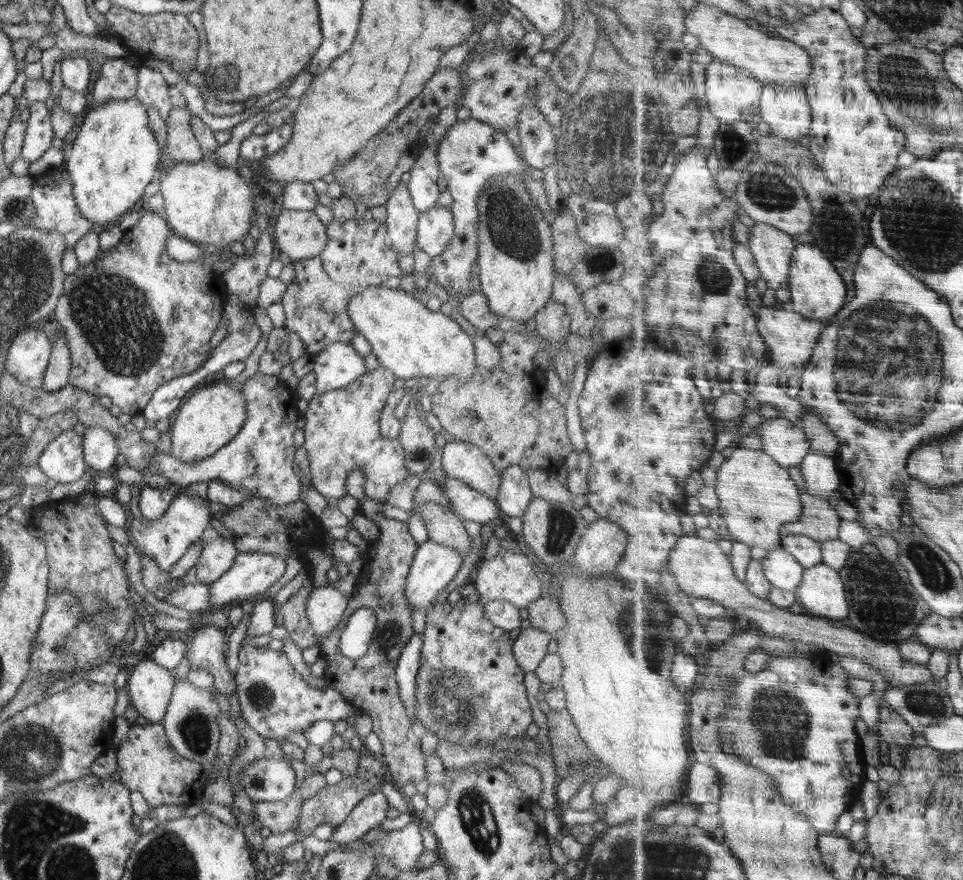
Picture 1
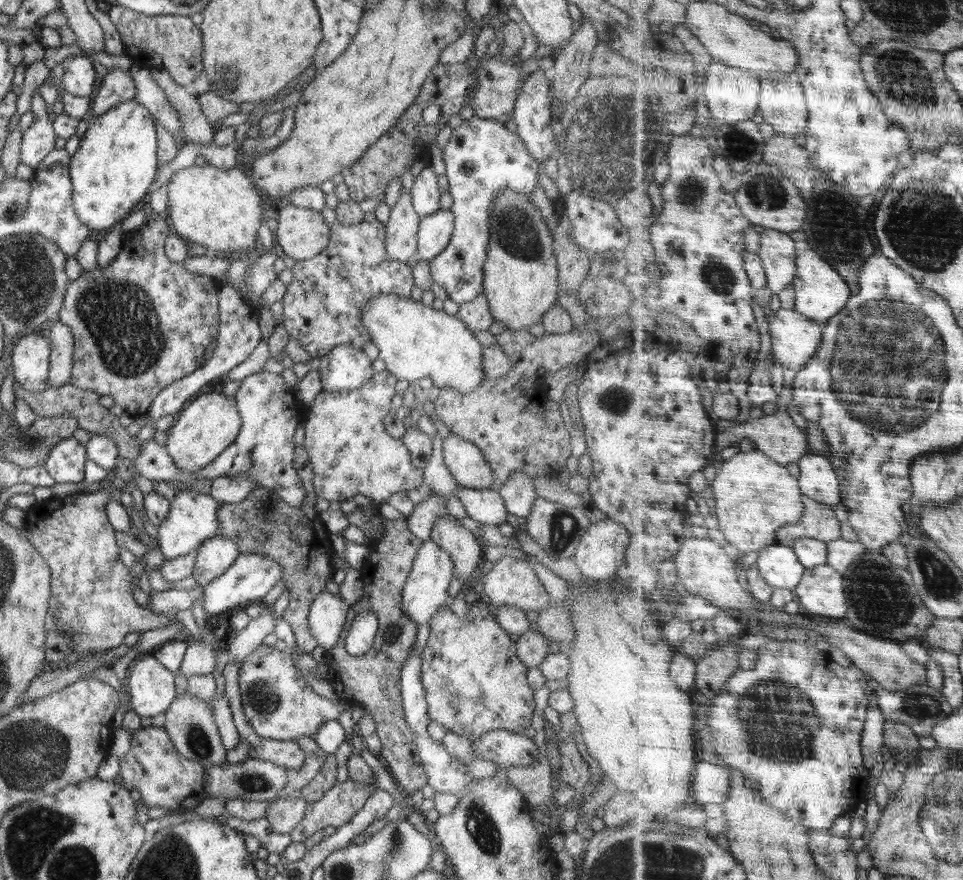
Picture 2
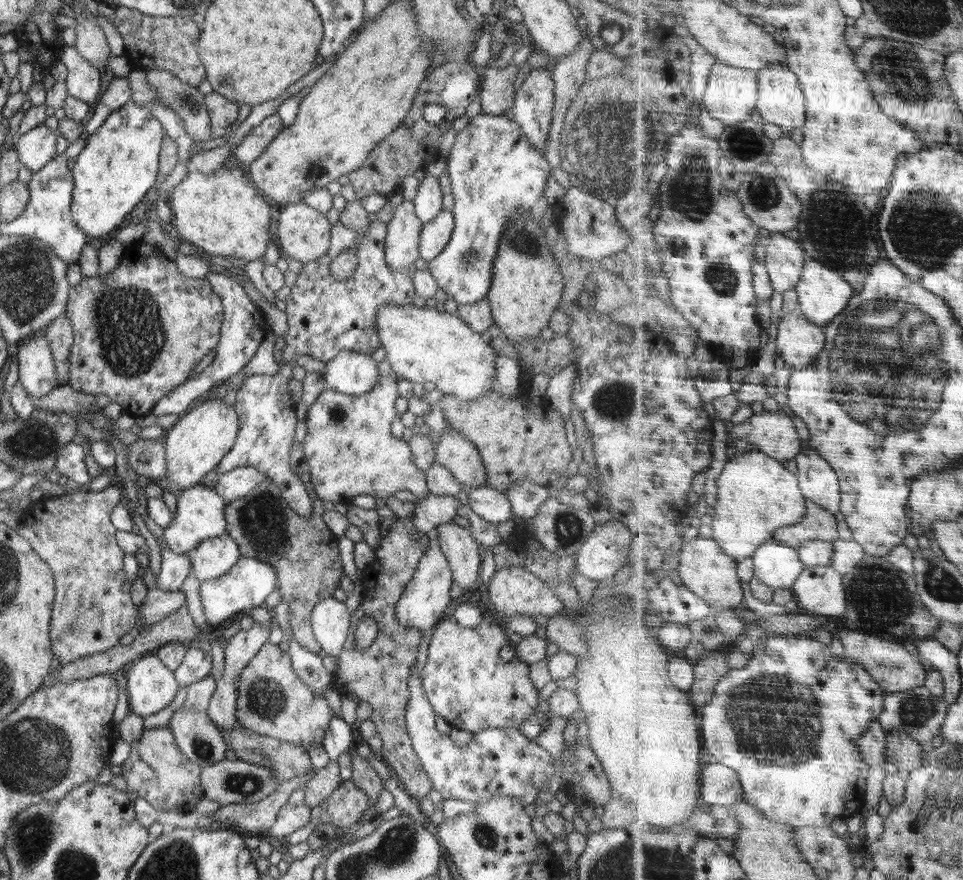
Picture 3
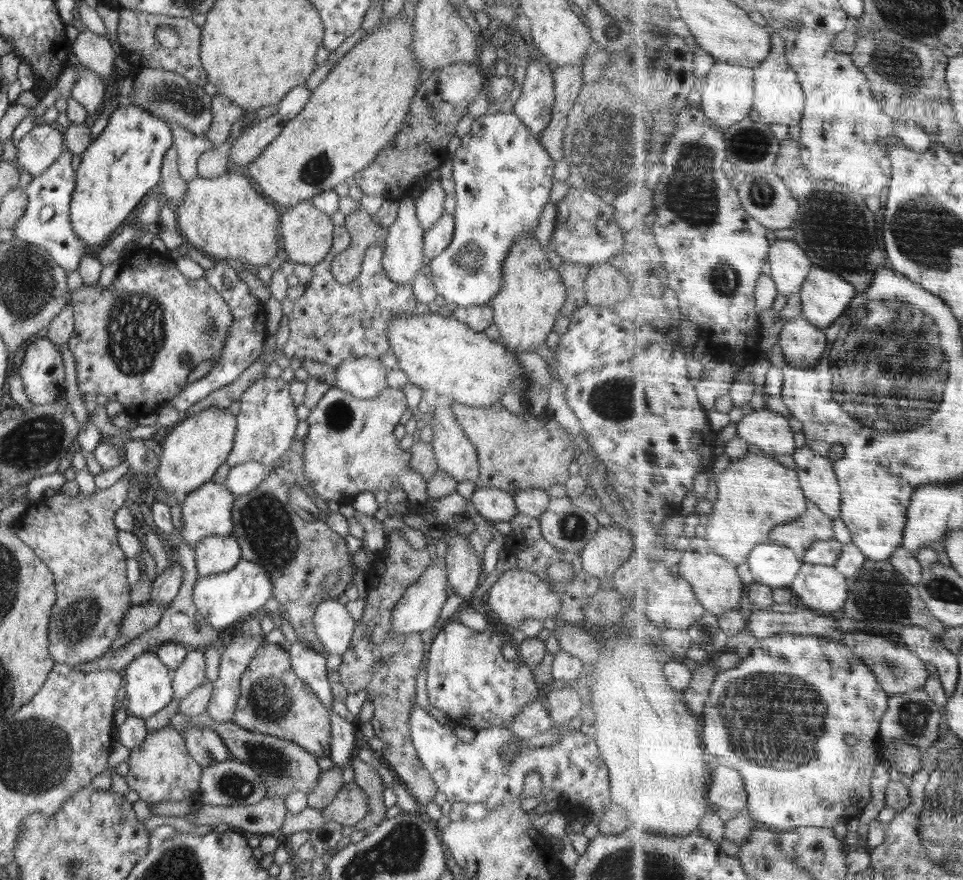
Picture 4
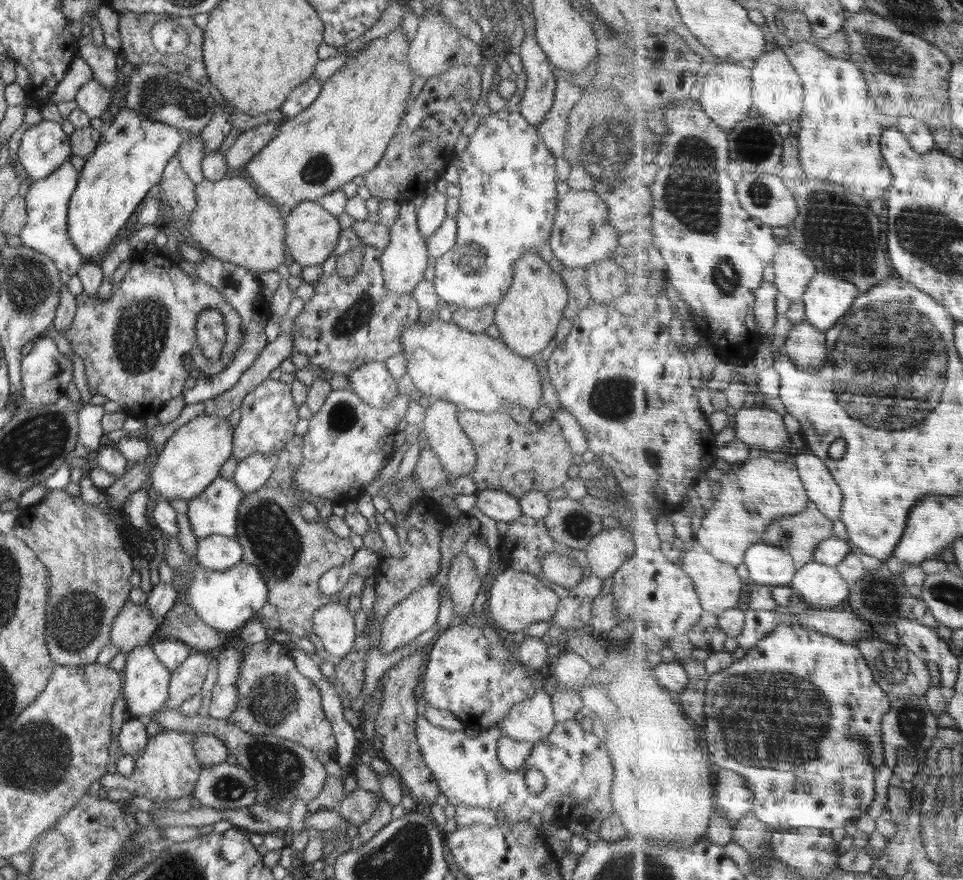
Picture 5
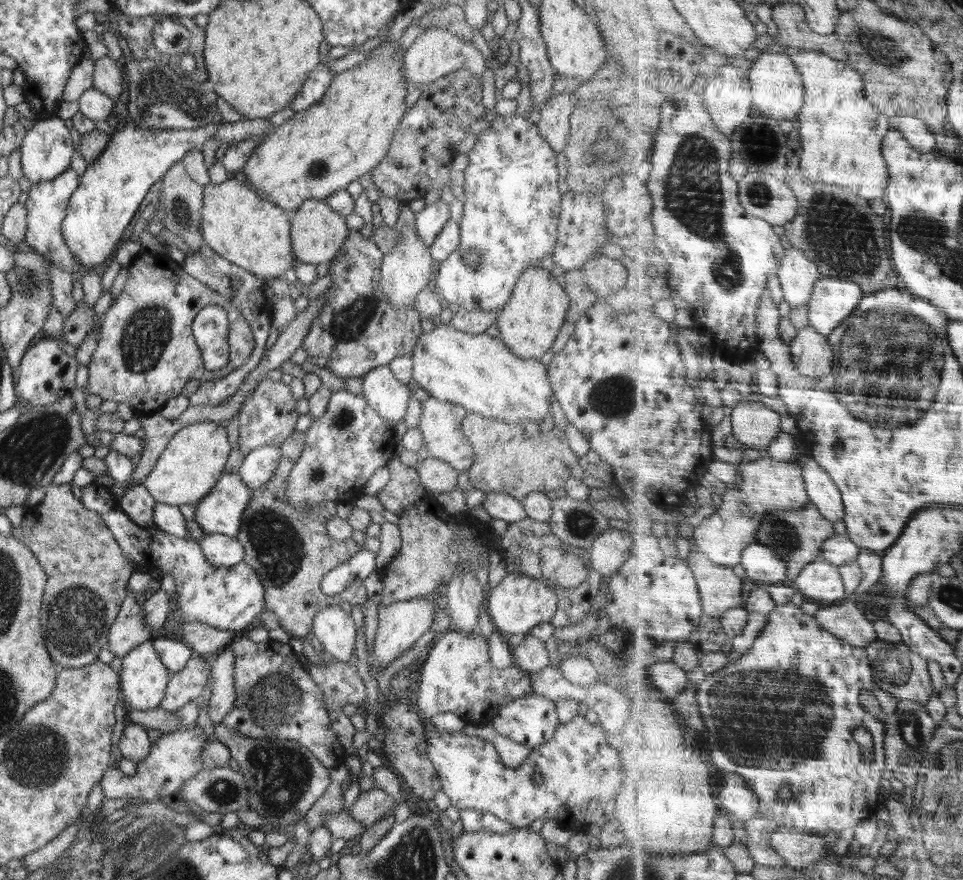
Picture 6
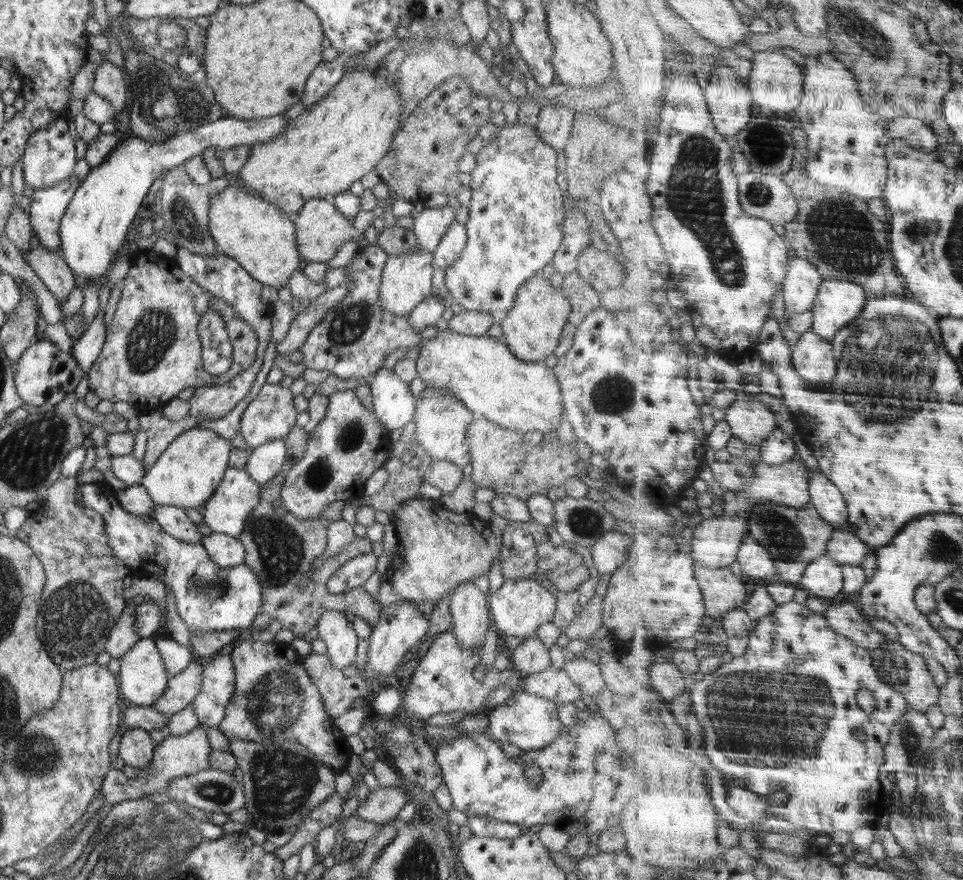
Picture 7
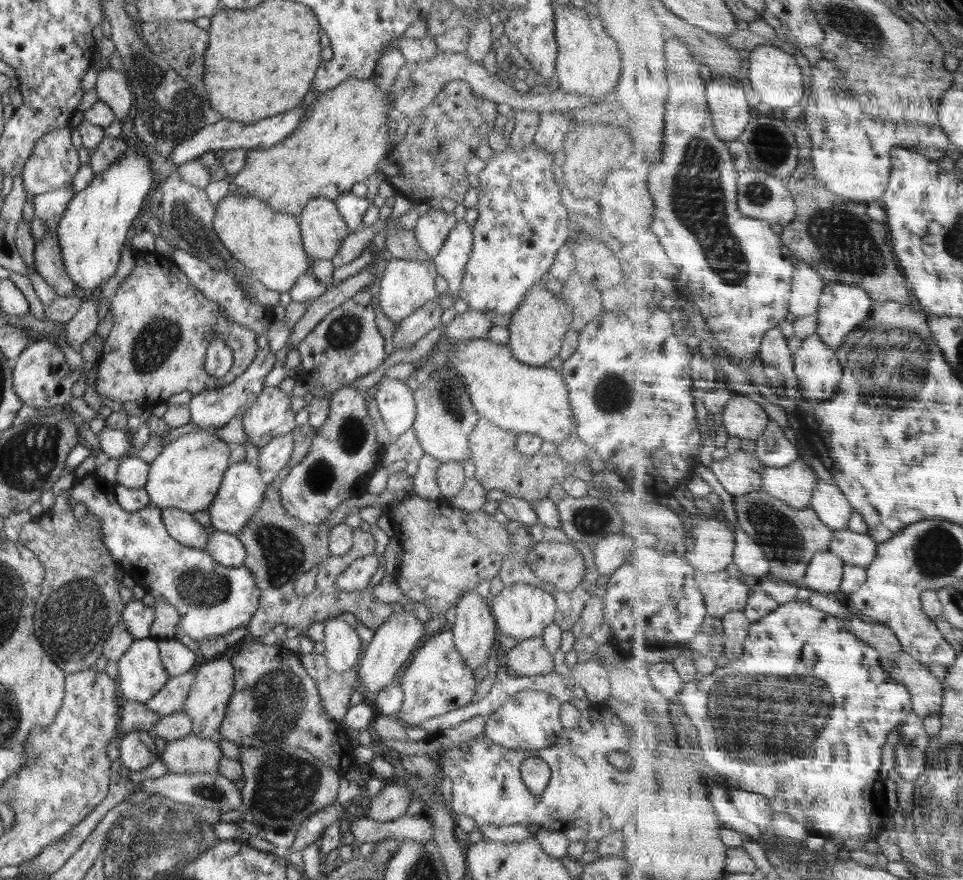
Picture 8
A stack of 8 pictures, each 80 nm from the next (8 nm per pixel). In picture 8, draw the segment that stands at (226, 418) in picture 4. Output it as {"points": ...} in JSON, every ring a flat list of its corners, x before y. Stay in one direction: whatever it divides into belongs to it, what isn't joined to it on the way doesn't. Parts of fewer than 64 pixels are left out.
{"points":[[187,429,185,436,164,446,156,460,150,465,148,482,143,490,148,494,151,505,164,508,178,508,186,512,206,512,216,498,224,472,230,466,232,447,216,435,194,429]]}

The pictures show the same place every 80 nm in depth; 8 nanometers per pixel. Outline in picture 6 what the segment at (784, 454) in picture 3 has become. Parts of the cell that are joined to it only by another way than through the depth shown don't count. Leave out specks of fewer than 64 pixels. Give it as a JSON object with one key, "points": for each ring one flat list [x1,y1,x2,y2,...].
{"points":[[756,398,746,400,733,408,733,435,746,447,770,447,783,434,782,417]]}

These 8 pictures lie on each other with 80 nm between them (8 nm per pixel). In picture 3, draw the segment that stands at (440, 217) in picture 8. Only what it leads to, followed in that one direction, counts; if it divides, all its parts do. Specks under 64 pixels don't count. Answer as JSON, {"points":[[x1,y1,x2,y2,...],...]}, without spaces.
{"points":[[426,172,424,179,419,182,417,193,413,199,416,217,422,225,437,218,437,214,442,210,442,196,439,180]]}

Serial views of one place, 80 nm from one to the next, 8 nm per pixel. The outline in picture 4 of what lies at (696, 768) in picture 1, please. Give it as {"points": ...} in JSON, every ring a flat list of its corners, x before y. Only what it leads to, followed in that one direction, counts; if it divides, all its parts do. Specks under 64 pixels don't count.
{"points":[[719,765,712,771,711,799,715,808,728,816,737,816,748,808,749,792,743,773,726,765]]}

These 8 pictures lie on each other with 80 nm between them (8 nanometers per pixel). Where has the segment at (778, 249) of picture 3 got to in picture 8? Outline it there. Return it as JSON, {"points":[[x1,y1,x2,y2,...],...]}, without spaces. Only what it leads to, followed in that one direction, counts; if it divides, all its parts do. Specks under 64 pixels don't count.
{"points":[[800,261,792,287,791,312,799,317,818,315,827,282,811,264]]}

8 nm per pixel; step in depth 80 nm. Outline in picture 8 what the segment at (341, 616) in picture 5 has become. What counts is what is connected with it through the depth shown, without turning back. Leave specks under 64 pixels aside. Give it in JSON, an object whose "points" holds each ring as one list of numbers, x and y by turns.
{"points":[[340,617,327,618,323,623,327,666,341,674,356,670,364,645,356,629]]}

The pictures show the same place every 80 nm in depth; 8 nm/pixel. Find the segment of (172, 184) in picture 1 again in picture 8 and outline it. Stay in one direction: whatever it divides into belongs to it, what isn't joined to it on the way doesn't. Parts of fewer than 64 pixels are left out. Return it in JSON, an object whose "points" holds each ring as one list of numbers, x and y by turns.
{"points":[[234,188,224,197,224,200,215,206,214,228,220,242,227,251,241,262,254,276,270,290,288,292,299,276,310,274,312,258,306,254,302,244,300,224,295,215,276,212,263,200,253,196,245,196]]}

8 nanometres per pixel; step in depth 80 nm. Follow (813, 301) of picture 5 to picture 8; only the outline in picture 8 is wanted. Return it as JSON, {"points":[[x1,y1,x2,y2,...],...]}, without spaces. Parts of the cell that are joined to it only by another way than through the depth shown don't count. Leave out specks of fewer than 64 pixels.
{"points":[[827,283,826,290,822,298,822,307,819,310,819,327,817,333,833,349,841,349,846,343,847,336,858,327,864,327,867,320,871,319,871,314,875,311,876,300,865,288,852,286,852,284]]}

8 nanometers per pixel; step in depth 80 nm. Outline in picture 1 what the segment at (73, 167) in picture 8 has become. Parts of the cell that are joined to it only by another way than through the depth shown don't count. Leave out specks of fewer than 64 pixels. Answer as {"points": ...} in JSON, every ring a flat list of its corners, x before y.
{"points":[[35,100,28,106,29,117,25,128,21,157,28,162,38,160,50,147,55,138,50,112,45,101]]}

